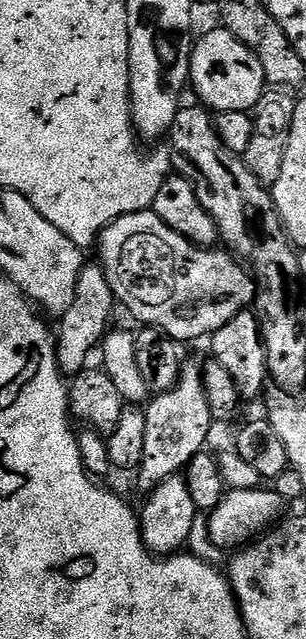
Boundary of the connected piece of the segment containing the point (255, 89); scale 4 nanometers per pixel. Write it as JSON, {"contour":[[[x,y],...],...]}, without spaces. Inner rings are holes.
{"contour":[[[223,27],[210,30],[197,45],[195,42],[191,46],[188,75],[191,88],[196,88],[196,93],[200,96],[199,104],[215,111],[217,114],[226,112],[248,113],[255,110],[256,104],[260,101],[260,96],[266,92],[262,63],[258,63],[258,59],[253,53],[229,29]]]}

